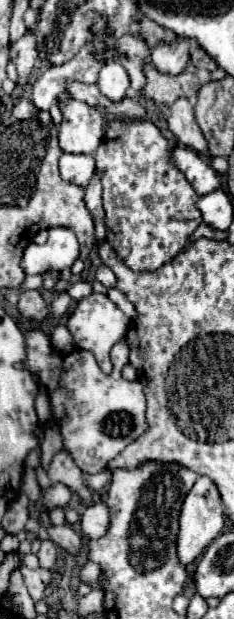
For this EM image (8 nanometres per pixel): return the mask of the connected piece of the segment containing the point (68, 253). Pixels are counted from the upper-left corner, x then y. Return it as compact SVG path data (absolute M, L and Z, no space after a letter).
M49 228L49 238L45 244L29 244L21 266L25 274L41 274L47 268L69 270L79 258L79 242L69 228Z

